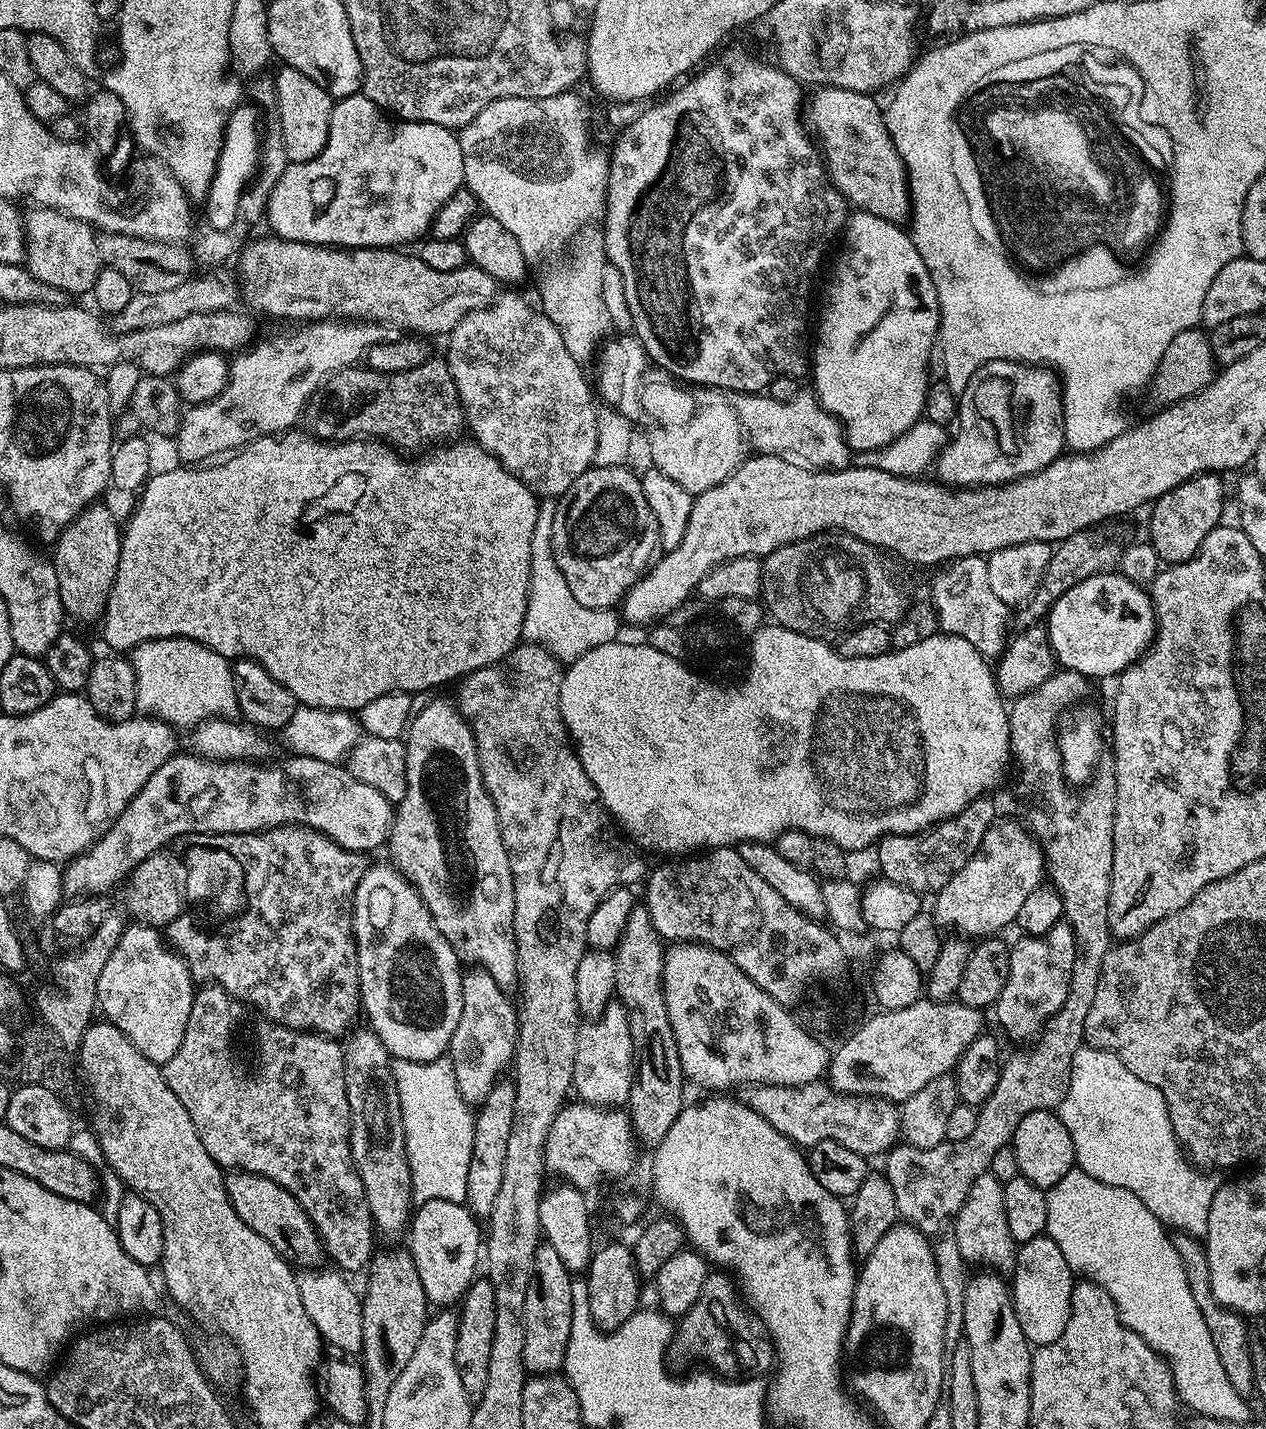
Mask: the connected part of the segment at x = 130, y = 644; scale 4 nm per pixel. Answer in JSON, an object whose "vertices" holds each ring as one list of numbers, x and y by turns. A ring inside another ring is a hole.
{"vertices":[[289,430,283,434,269,434,250,441,243,448,233,451,227,458,221,459,219,461,219,463,221,462,220,465,212,462,207,466,179,466,180,468,172,468,169,472,158,473,159,471,157,471,139,493,138,499,140,501,137,502,136,509,133,510,132,517,128,520,128,525,125,523,122,528,118,574,114,578,112,593,108,596,108,605,102,617,104,640,112,647,109,649,124,650,120,648,125,648,125,650,131,650,148,640,156,639,174,639,176,637,192,639,194,642,204,644,210,650,216,651,218,655,227,658,257,660,275,680,282,682,282,686,286,686,286,690,290,690,290,694,294,694,294,698,301,705,309,704,315,708,331,708,333,710,359,710,376,698,381,698,381,696,389,695,392,692,409,694,424,692,427,688,436,688,439,684,450,683,451,680,453,682,459,681,461,678,470,675,474,670,490,666,504,656,510,655,512,649,521,643,523,637,523,619,526,618,528,591,531,588,530,546,539,512,536,493,499,456,491,456,488,449,483,448,481,444,477,444,471,439,468,439,469,441,461,439,459,442,449,443,447,446,437,447,432,450,437,450,437,452,430,453,425,460,420,460,417,464,407,464,400,457,403,455,397,449,381,442,379,439,355,439,350,441,349,444,329,442,321,440,304,430]]}

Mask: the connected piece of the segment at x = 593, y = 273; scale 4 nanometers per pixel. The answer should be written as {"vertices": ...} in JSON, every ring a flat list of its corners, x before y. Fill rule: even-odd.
{"vertices":[[588,248,580,252,573,262,572,268,564,268,544,280,544,304,542,310,558,326,562,334,562,342,566,342,566,350,581,362,597,355,598,349,605,343,612,328,610,314,606,312,606,301,602,298,602,274,605,257,599,251]]}

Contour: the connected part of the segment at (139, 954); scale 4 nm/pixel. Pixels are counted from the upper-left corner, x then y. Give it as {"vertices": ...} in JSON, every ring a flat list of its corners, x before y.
{"vertices":[[144,922,129,923,125,927,118,946,114,946,114,954,102,966,102,974,98,974,96,1002,99,1011,104,1011,103,1019,113,1024,150,1062,164,1065,174,1058,178,1046,182,1046,182,1034,186,1034,186,1022,190,1018,190,1006,194,995,194,981,188,973,188,965,159,936,155,927]]}

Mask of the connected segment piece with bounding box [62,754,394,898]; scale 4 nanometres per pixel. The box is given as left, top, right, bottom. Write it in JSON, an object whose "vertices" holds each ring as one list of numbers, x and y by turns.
{"vertices":[[183,754,174,755,166,761,165,764,160,766,158,770,154,770,154,774,148,779,146,786,142,786,142,790,138,790,138,794,128,803,124,813,108,827,108,831,103,832,86,851,81,852,78,856,73,856,71,860,67,861,66,867,62,872,62,892,65,897,99,897,101,894,104,894,100,892,110,891,116,883,119,885,146,857,159,853,161,849,164,848,163,844,166,843,167,840,172,840,175,836,184,836,187,832,220,832,219,834,263,832,269,828,283,828,285,824,299,824,301,828,313,828,316,832,321,832,324,836,329,836,335,844,342,846,346,850,354,850,355,852,365,854,372,854,372,851,374,851,379,844,381,847,388,839,388,830,392,827,394,806,381,792,374,790,374,786,370,786,366,782,354,778,354,776,348,772,347,767,341,766,339,763,331,764,330,762,322,762,318,758,293,755,290,758,292,760,286,761,281,768,275,768,272,764,268,764,263,768,263,763,260,762,237,762,234,760,215,761,209,760,199,754,191,755,192,756,183,756]]}

